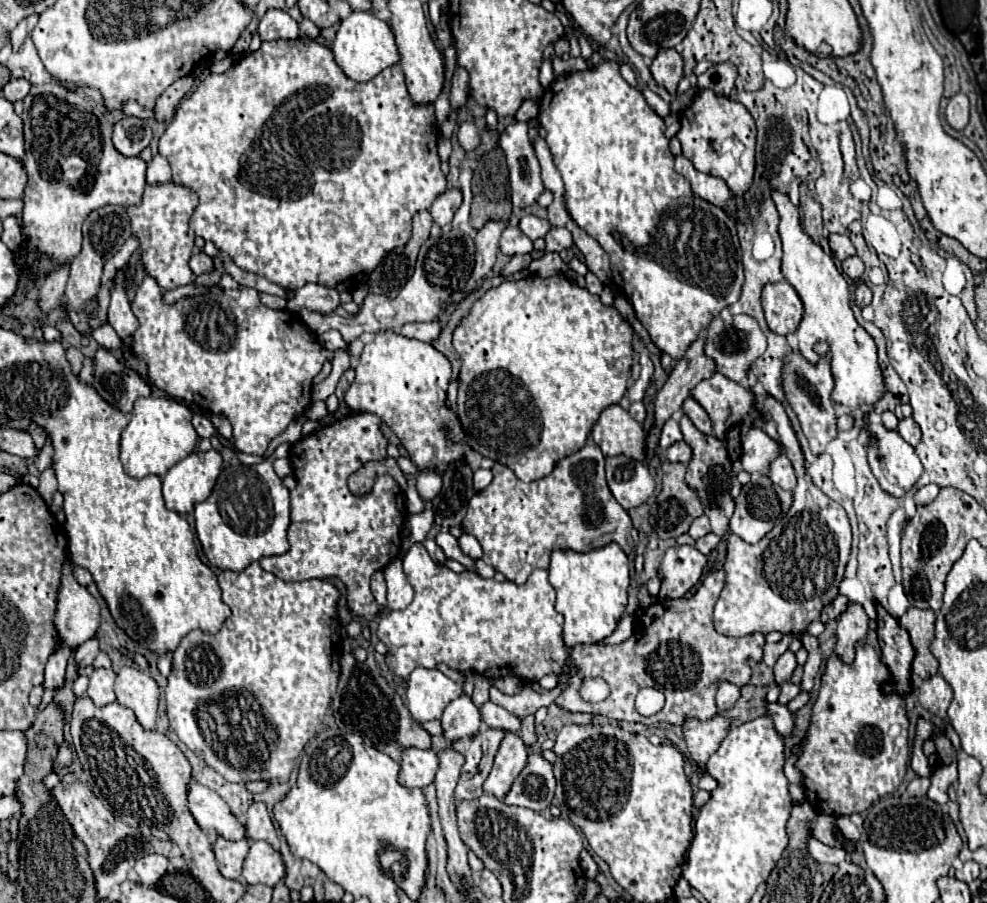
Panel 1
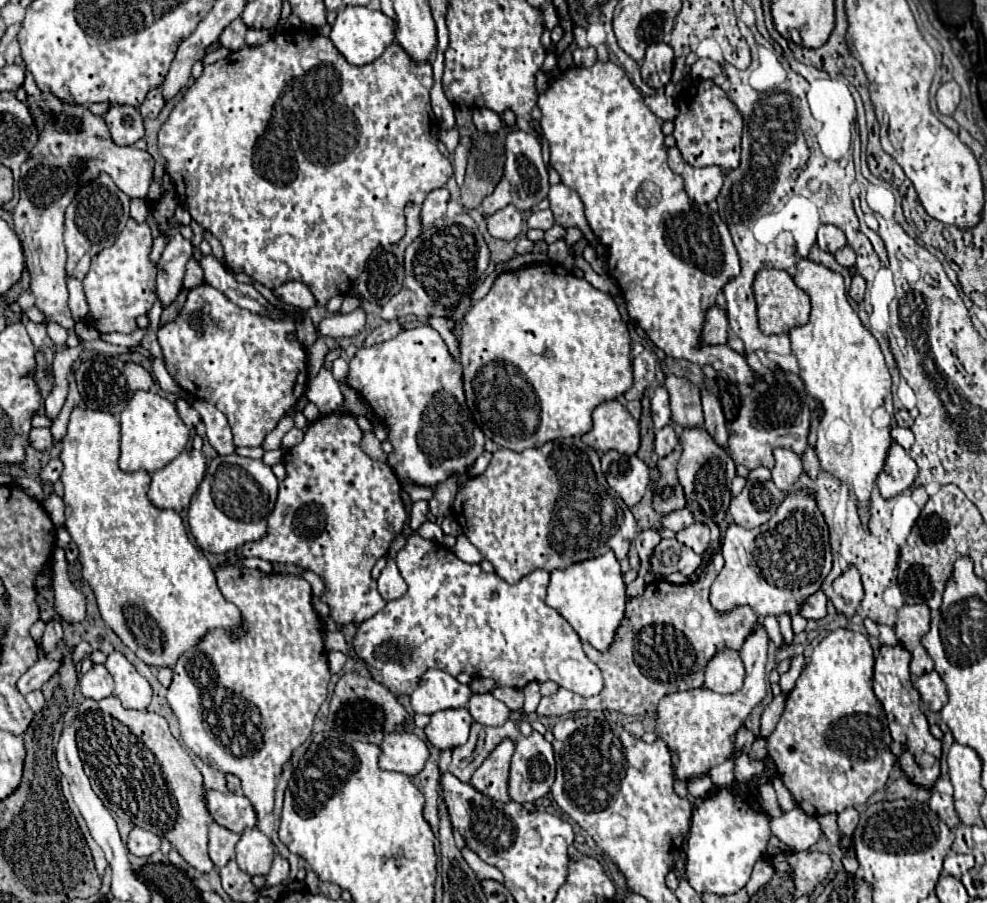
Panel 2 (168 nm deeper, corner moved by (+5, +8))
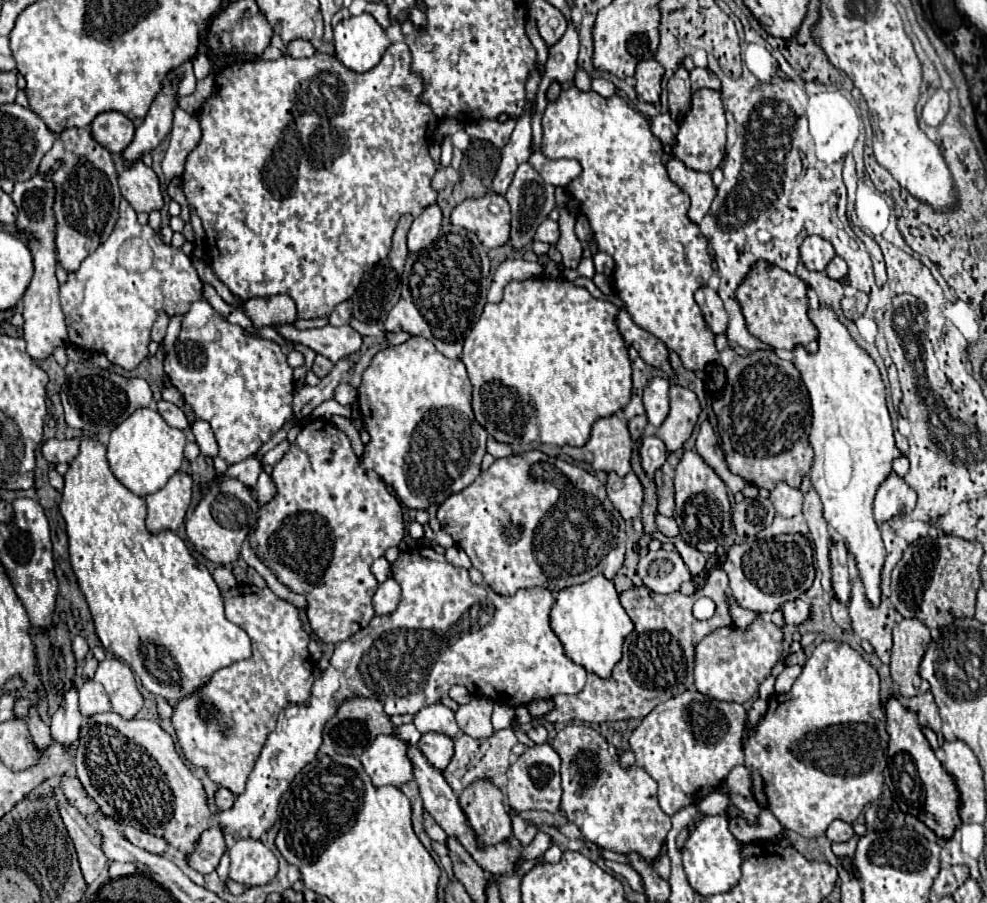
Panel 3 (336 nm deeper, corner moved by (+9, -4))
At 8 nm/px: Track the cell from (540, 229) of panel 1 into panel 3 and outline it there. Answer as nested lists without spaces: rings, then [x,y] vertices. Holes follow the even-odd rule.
[[[545,219],[537,231],[535,231],[535,241],[543,241],[543,243],[549,243],[553,245],[555,241],[559,239],[559,229],[557,229],[557,221],[551,221],[551,219]]]

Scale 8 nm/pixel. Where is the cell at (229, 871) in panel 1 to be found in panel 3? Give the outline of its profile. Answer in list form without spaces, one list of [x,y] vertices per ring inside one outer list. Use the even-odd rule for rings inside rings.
[[[209,827],[201,835],[197,851],[193,855],[189,855],[189,865],[199,873],[213,873],[225,851],[227,851],[227,843],[225,843],[221,829]]]

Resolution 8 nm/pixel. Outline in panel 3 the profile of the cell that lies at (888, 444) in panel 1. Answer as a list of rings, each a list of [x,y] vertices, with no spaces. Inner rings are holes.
[[[895,471],[881,483],[875,495],[875,519],[885,521],[895,515],[911,513],[917,503],[917,493]]]

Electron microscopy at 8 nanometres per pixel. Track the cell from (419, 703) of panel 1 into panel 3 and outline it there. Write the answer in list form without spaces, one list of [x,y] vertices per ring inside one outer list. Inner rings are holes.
[[[433,703],[433,705],[423,707],[421,711],[415,713],[413,723],[421,733],[439,731],[439,733],[445,733],[449,737],[455,737],[459,731],[455,713],[443,703]]]

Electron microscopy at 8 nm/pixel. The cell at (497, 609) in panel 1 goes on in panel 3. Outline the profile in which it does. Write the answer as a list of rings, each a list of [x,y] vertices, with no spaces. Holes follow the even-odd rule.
[[[431,547],[405,551],[391,565],[393,579],[401,585],[401,603],[391,615],[377,615],[371,623],[359,629],[353,637],[339,643],[331,657],[331,667],[323,671],[311,691],[311,705],[289,705],[281,711],[277,729],[269,735],[265,749],[261,751],[247,789],[235,799],[229,811],[217,813],[217,823],[223,833],[233,839],[253,837],[259,839],[277,819],[277,805],[281,795],[291,785],[293,777],[315,759],[321,745],[321,731],[325,723],[335,715],[337,707],[351,697],[379,699],[389,717],[415,715],[421,707],[437,703],[453,685],[463,685],[475,697],[487,697],[493,703],[507,703],[511,707],[527,705],[533,699],[551,699],[561,693],[581,693],[585,687],[587,671],[575,665],[563,649],[549,625],[549,607],[553,605],[553,593],[545,587],[529,587],[517,591],[513,597],[497,595],[489,585],[475,585],[469,579],[469,571],[451,565],[445,555],[435,553]]]

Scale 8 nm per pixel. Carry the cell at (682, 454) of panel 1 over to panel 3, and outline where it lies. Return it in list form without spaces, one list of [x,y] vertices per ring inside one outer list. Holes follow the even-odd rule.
[[[651,435],[651,437],[643,437],[643,445],[641,445],[641,465],[645,469],[647,475],[653,475],[667,459],[667,449],[665,449],[665,443],[657,437],[657,435]]]

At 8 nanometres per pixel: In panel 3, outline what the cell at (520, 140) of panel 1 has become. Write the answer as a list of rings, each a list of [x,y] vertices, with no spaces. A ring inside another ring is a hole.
[[[521,163],[521,167],[517,167],[513,183],[509,185],[509,191],[505,195],[505,199],[509,201],[511,207],[511,245],[515,249],[525,249],[527,245],[533,243],[533,235],[535,229],[547,219],[549,211],[555,207],[555,187],[545,183],[541,179],[541,175],[533,169],[531,163]]]

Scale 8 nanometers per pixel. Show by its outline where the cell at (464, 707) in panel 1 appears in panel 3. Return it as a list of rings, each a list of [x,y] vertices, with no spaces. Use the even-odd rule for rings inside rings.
[[[425,733],[419,739],[417,747],[435,769],[443,771],[449,765],[451,757],[453,757],[455,741],[451,737],[447,737],[447,735],[443,735],[443,733]]]

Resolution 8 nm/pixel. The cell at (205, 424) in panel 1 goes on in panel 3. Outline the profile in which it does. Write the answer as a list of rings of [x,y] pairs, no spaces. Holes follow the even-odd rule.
[[[161,399],[161,401],[157,403],[157,411],[159,411],[159,415],[167,421],[169,427],[175,427],[175,429],[187,429],[187,427],[189,427],[189,421],[187,421],[185,413],[183,413],[177,405],[167,403],[167,401]]]

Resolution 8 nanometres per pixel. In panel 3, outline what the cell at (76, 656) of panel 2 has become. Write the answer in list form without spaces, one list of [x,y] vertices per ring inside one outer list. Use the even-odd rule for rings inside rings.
[[[77,635],[73,639],[72,650],[73,650],[76,660],[80,661],[86,657],[86,655],[89,651],[89,646],[88,646],[87,642],[85,641],[85,639],[83,639],[81,636]]]

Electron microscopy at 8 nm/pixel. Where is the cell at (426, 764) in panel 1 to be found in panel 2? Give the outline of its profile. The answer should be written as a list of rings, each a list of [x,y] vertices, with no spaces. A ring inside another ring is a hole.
[[[389,733],[379,745],[379,767],[385,771],[397,771],[403,775],[417,775],[427,757],[429,749],[427,745],[415,735],[415,733]]]

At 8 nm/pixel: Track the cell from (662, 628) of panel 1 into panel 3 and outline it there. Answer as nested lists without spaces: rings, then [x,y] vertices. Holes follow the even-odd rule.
[[[715,567],[705,585],[695,591],[691,597],[677,593],[661,595],[649,591],[647,587],[631,587],[621,593],[621,605],[631,617],[635,629],[627,635],[623,643],[623,657],[613,667],[611,677],[601,679],[595,673],[587,675],[587,685],[581,695],[575,697],[555,697],[555,707],[541,719],[533,717],[525,705],[515,709],[515,719],[519,725],[527,723],[567,723],[567,721],[585,721],[585,723],[605,723],[605,721],[623,721],[623,719],[643,719],[663,701],[669,701],[683,691],[693,687],[693,667],[695,667],[695,647],[701,639],[713,633],[719,627],[731,627],[733,619],[729,613],[729,587],[727,575],[723,569]],[[699,597],[709,597],[715,601],[715,615],[707,621],[693,617],[691,607]]]

